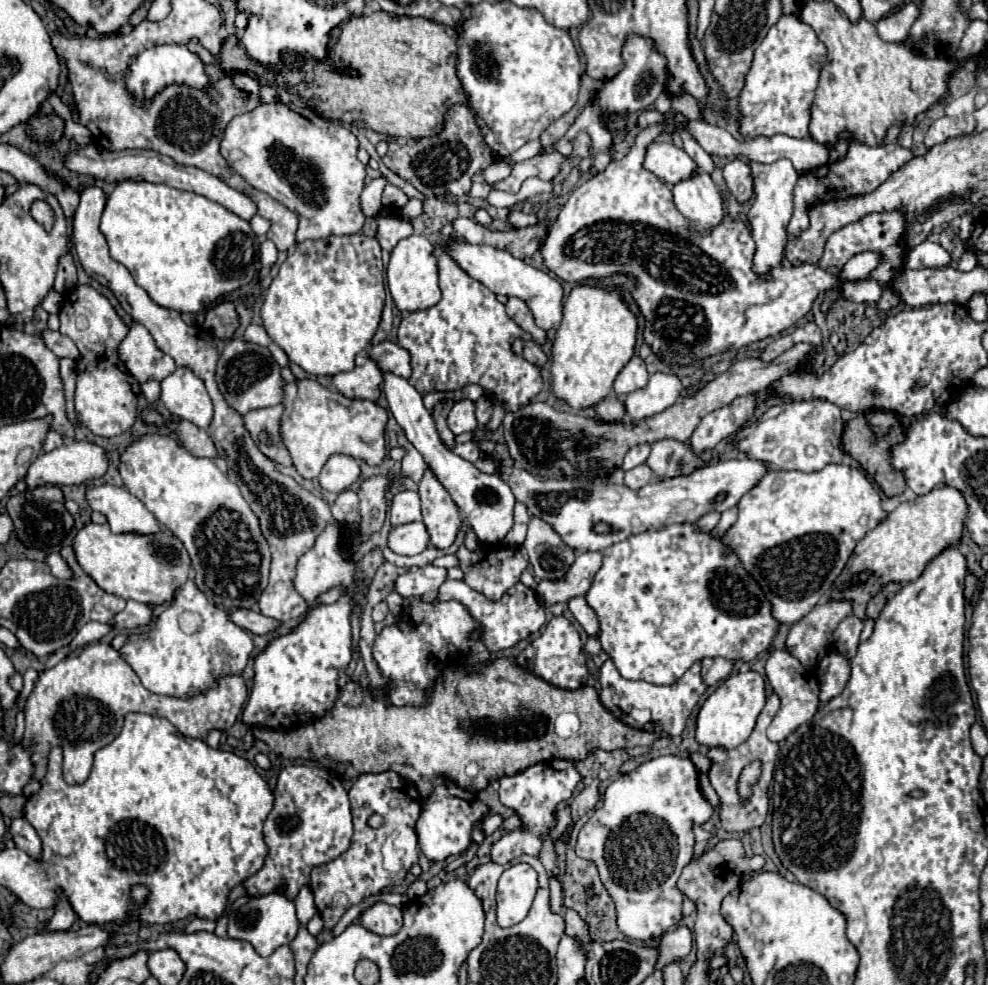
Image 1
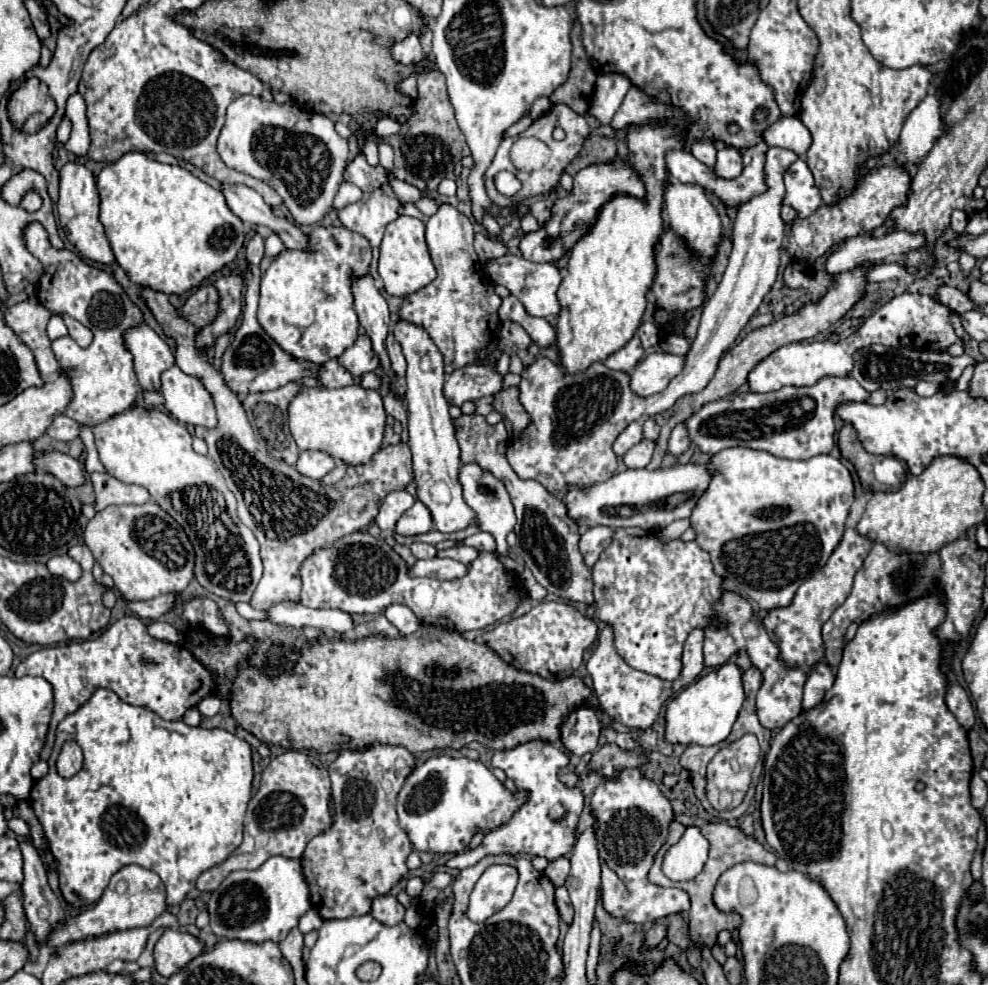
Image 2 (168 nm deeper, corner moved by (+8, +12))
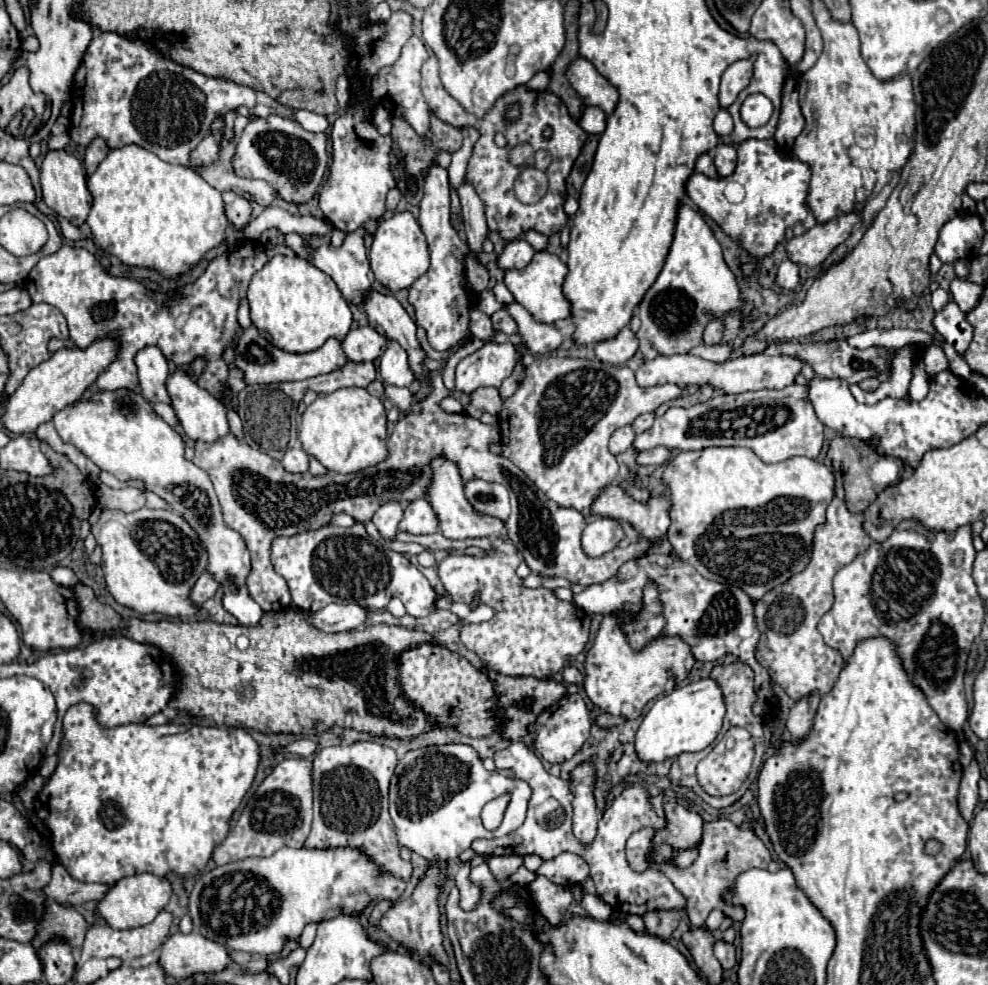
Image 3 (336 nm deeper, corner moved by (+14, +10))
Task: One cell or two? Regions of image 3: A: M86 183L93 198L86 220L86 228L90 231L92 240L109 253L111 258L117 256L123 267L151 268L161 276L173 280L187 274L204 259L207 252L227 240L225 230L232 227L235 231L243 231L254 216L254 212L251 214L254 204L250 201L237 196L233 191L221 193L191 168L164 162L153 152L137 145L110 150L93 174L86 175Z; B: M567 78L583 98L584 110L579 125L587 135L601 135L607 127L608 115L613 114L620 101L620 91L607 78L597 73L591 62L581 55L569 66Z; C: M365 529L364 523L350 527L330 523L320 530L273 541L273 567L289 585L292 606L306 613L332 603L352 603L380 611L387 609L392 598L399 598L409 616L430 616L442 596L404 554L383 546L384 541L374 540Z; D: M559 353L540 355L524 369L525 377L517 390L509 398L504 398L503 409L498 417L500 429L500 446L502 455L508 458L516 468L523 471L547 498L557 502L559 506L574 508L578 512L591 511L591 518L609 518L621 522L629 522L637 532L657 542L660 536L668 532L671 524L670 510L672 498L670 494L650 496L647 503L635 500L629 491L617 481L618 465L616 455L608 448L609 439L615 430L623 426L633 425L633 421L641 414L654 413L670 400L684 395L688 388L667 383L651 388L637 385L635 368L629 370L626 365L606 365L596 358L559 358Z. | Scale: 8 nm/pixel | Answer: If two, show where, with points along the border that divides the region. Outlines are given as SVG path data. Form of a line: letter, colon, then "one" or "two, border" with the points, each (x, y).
A: two, border (222, 193), (224, 212), (231, 226)
B: two, border (584, 105), (598, 105), (608, 114)
C: one
D: two, border (616, 480), (605, 485), (593, 497), (589, 504), (590, 508)

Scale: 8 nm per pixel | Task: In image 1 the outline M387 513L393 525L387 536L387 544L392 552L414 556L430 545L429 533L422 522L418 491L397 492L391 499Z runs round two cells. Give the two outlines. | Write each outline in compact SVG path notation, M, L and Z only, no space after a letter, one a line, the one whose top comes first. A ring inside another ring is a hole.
M401 490L391 499L387 511L390 523L393 526L407 524L408 522L422 521L420 497L418 491Z
M422 521L392 526L387 544L395 554L414 556L430 545L429 533Z

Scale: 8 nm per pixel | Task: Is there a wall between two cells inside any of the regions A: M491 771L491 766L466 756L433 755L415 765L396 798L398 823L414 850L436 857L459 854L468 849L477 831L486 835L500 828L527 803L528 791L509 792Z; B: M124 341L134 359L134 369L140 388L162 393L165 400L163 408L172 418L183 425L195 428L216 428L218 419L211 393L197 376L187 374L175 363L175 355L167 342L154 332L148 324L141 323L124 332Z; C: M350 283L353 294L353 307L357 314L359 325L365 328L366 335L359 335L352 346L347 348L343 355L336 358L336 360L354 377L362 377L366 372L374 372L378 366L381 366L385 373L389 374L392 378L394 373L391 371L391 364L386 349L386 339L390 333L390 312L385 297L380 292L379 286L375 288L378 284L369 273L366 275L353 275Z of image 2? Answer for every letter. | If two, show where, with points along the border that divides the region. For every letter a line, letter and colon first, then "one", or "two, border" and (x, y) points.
A: one
B: two, border (175, 364), (171, 365), (160, 376), (161, 392)
C: two, border (365, 335), (370, 340), (371, 347), (378, 357), (380, 365)

